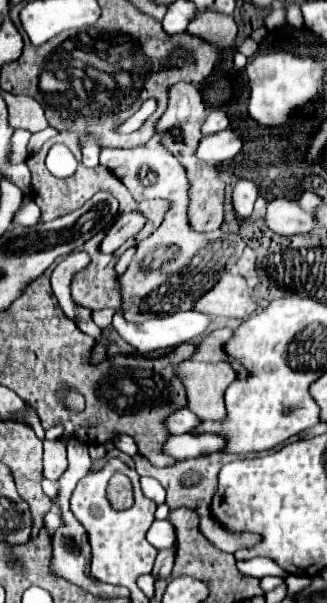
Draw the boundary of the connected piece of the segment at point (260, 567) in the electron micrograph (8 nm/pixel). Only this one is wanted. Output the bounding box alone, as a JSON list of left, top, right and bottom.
[236,557,287,577]

